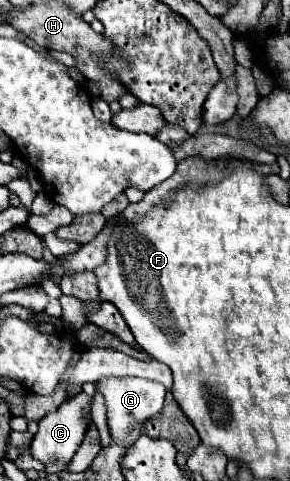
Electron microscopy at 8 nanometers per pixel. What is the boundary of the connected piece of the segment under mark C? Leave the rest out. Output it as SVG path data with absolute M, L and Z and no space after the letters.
M81 391L81 393L65 399L55 411L47 413L39 421L39 431L33 437L33 441L31 441L31 453L33 453L33 457L37 457L39 461L43 461L45 465L53 457L69 463L73 459L75 451L79 449L79 445L81 445L81 441L85 437L85 431L89 427L89 405L91 405L91 399Z

